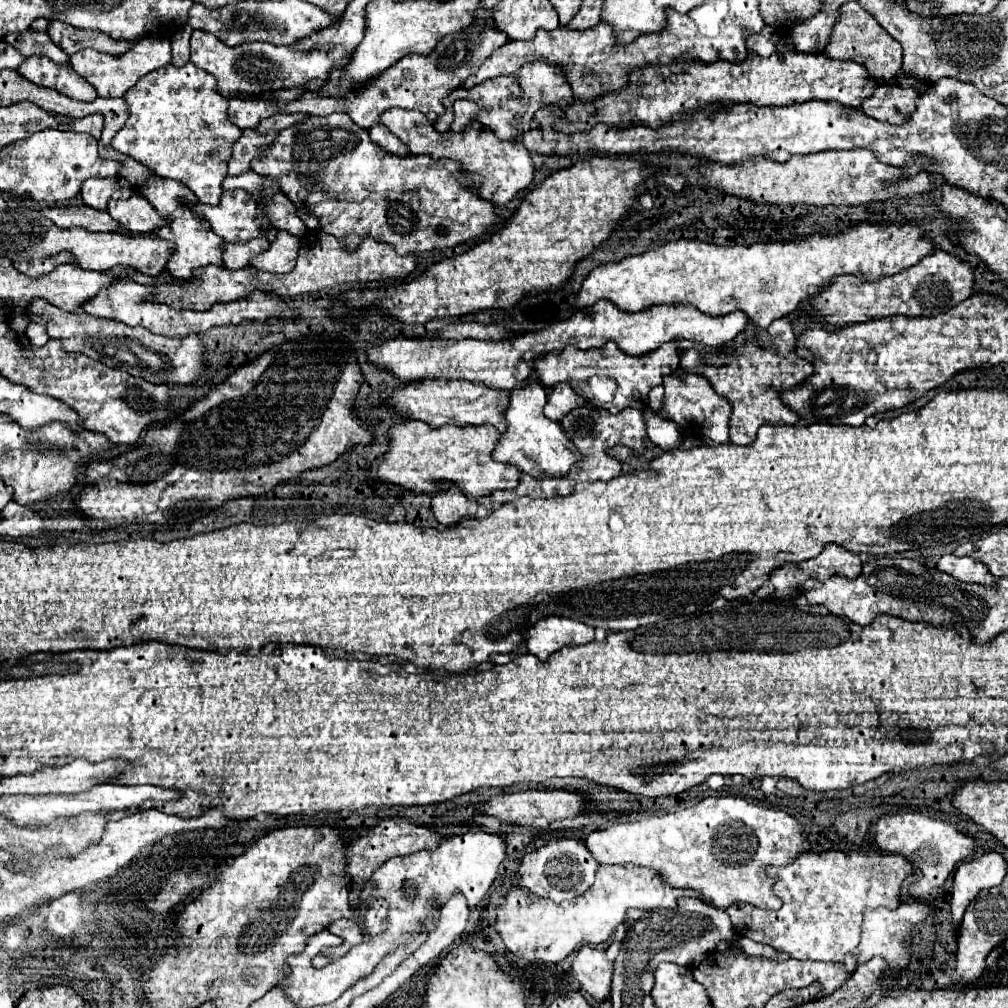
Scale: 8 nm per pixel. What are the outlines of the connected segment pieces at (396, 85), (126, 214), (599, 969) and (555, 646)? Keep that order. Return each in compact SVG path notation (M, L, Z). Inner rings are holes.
M475 21L469 27L461 29L455 35L447 35L431 55L407 55L395 67L387 69L387 73L379 75L359 91L351 91L343 97L323 97L319 93L303 93L299 101L293 101L289 105L281 105L281 113L309 113L309 115L331 115L335 111L347 113L359 127L369 129L371 125L377 125L383 111L391 107L401 107L401 109L417 109L423 111L425 115L435 113L443 115L443 99L457 89L469 75L475 75L479 65L501 45L507 43L507 37L493 29L487 27L485 21Z
M133 191L129 199L111 199L107 213L133 233L149 233L167 223L167 219L161 217L139 191Z
M581 947L571 963L573 977L597 1001L609 999L609 983L613 977L613 961L607 959L605 949Z
M547 617L527 633L527 649L541 661L547 661L549 655L559 651L565 645L583 645L593 641L593 627L583 625L573 619Z

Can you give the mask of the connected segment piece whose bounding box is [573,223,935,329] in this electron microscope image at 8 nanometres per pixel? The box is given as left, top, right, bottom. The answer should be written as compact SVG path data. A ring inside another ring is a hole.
M863 223L857 227L849 227L843 233L833 235L811 235L807 239L797 239L789 243L755 243L755 245L713 245L703 241L669 241L641 255L629 255L621 261L601 263L597 265L583 281L581 291L573 301L573 309L579 311L597 303L599 299L611 301L621 311L643 311L653 305L693 305L705 315L727 315L731 311L743 311L747 317L759 327L767 329L773 319L789 315L797 303L827 287L839 275L857 275L863 281L877 281L881 277L889 277L899 273L905 267L915 265L925 255L931 255L935 249L927 239L923 239L923 231L911 223L907 225L871 225Z

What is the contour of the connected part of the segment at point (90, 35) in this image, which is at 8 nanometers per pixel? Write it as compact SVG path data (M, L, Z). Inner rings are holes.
M59 21L49 23L47 35L69 55L73 55L75 51L85 49L85 47L105 51L111 55L121 55L131 47L129 41L115 41L109 35L103 35L99 31L83 31L83 29L75 29L75 27L71 27L67 23L59 23Z

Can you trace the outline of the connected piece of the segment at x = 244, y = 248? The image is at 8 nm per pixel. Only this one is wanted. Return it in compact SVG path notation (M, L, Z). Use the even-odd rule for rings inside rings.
M265 237L251 239L247 243L227 243L223 247L223 263L227 269L243 269L251 265L251 257L259 255L269 247L269 241Z

